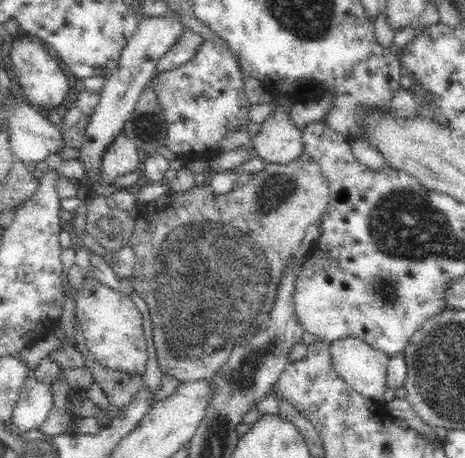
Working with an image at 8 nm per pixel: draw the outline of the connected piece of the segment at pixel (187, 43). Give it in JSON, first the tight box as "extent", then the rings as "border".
{"extent":[153,27,205,73],"border":[[[185,27],[176,36],[176,41],[169,47],[169,50],[159,58],[153,73],[163,72],[189,62],[205,44],[205,40],[199,32],[193,32]]]}

